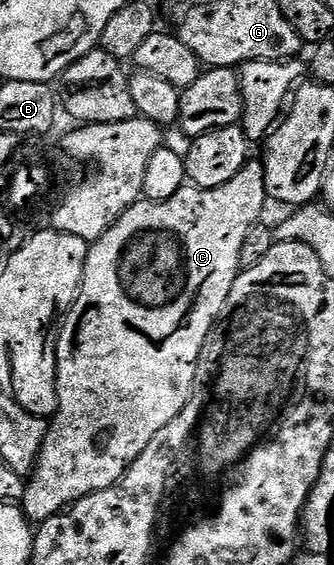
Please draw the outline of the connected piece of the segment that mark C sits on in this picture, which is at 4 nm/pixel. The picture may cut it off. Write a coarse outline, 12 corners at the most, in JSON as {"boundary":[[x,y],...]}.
{"boundary":[[265,168],[142,200],[55,338],[40,524],[183,412]]}

